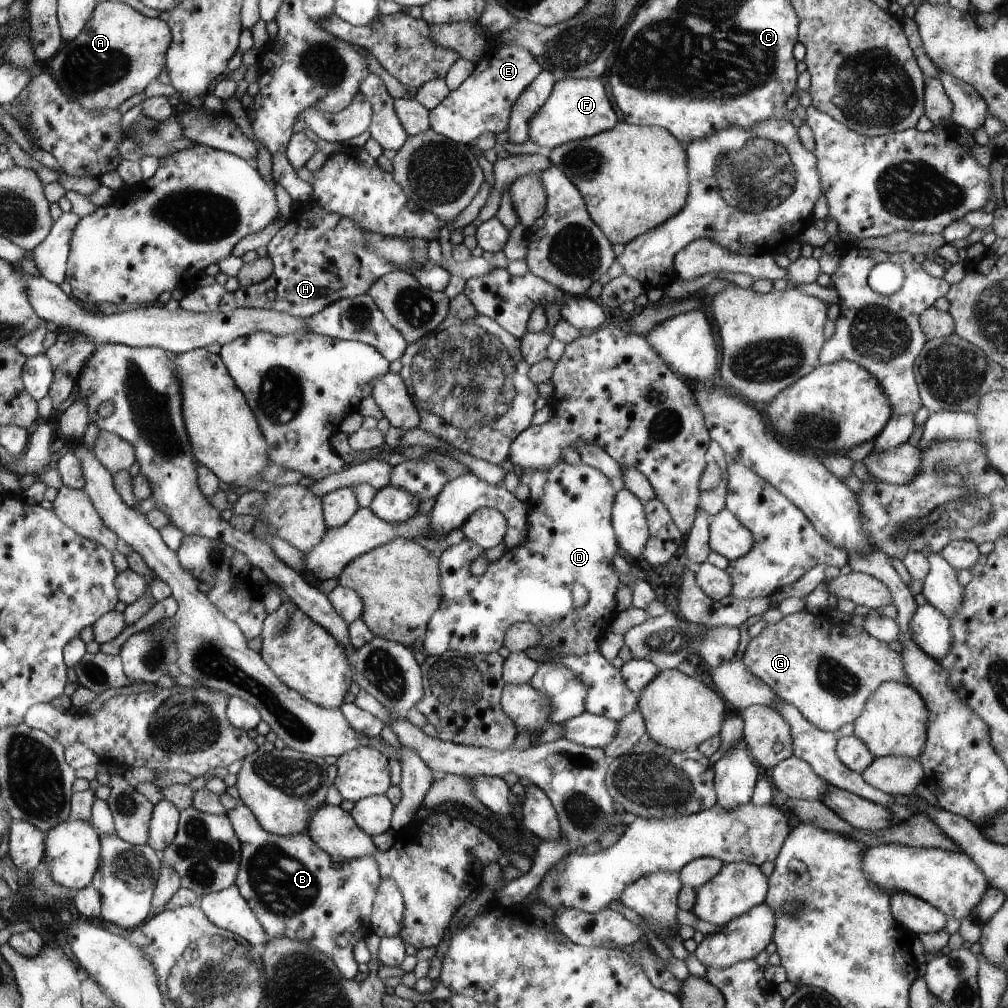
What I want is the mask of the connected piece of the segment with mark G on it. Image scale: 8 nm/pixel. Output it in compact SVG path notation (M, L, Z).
M806 609L784 615L778 624L769 624L750 640L742 659L746 669L779 695L784 703L792 704L799 712L823 731L835 733L845 724L854 723L864 712L865 705L881 685L896 682L911 685L900 652L894 652L887 643L872 637L866 629L850 623L832 625L825 613L811 614Z

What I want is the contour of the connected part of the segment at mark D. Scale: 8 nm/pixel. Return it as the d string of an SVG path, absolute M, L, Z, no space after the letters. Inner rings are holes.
M564 460L549 470L523 470L520 481L530 487L530 498L526 502L527 540L518 548L502 548L500 558L492 561L482 576L473 576L470 570L472 561L483 551L475 543L464 539L442 552L439 558L442 603L428 620L423 648L430 657L445 655L449 651L462 655L488 655L499 652L509 627L515 623L534 624L541 634L539 647L550 652L550 662L563 665L589 689L584 702L585 711L618 723L637 710L639 696L628 686L620 670L612 666L599 650L599 643L609 632L618 608L616 588L620 578L610 568L612 556L619 546L611 524L617 486L595 467L582 462L572 466Z

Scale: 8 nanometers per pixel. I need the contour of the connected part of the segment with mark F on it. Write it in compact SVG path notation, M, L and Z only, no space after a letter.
M566 78L555 83L548 101L540 106L536 115L528 122L528 137L530 141L542 147L541 150L552 151L561 145L611 130L616 124L619 124L618 114L600 78Z

